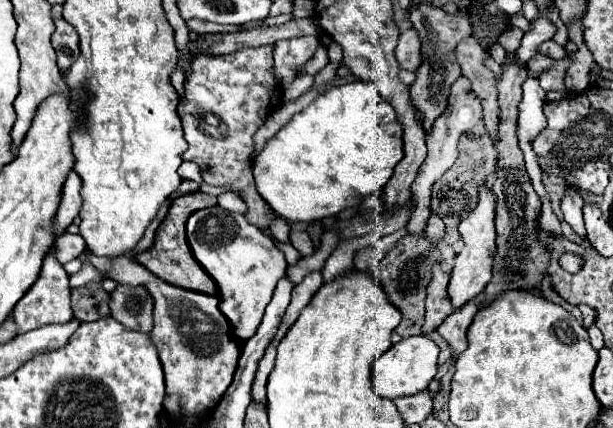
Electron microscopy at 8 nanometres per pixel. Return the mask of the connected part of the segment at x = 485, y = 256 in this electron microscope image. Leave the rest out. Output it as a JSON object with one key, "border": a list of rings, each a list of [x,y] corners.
{"border":[[[489,183],[479,185],[479,205],[469,217],[465,217],[459,223],[459,233],[465,241],[465,247],[455,257],[455,267],[451,271],[451,281],[447,287],[453,307],[461,307],[469,299],[477,297],[485,289],[485,285],[491,281],[491,263],[497,251],[497,245],[495,245],[497,233],[495,233],[495,193],[489,187]]]}

